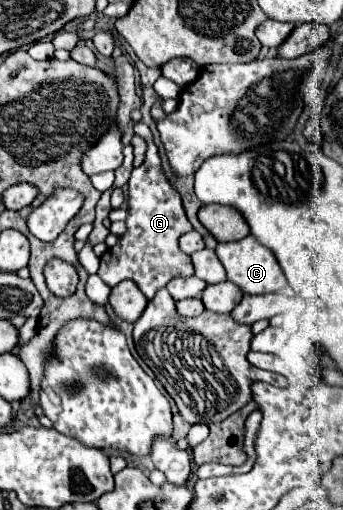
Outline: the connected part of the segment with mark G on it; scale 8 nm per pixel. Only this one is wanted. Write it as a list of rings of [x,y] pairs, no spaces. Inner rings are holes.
[[[137,122],[135,134],[147,140],[147,154],[145,162],[131,172],[127,182],[127,230],[119,236],[119,242],[101,256],[101,268],[97,274],[107,286],[115,286],[121,280],[133,280],[147,298],[153,298],[155,292],[163,288],[171,278],[193,274],[191,258],[179,248],[179,236],[189,232],[193,226],[185,216],[179,192],[171,186],[161,168],[161,158],[157,154],[151,130],[143,122]]]

